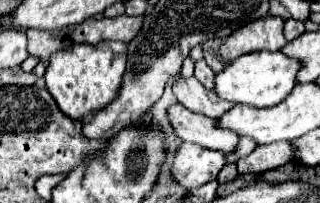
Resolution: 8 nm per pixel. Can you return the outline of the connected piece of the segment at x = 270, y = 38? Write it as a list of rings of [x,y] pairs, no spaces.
[[[280,16],[258,18],[230,34],[230,38],[226,38],[220,46],[220,56],[226,62],[232,62],[242,54],[258,50],[282,50],[282,46],[286,44],[282,28],[284,20]]]

